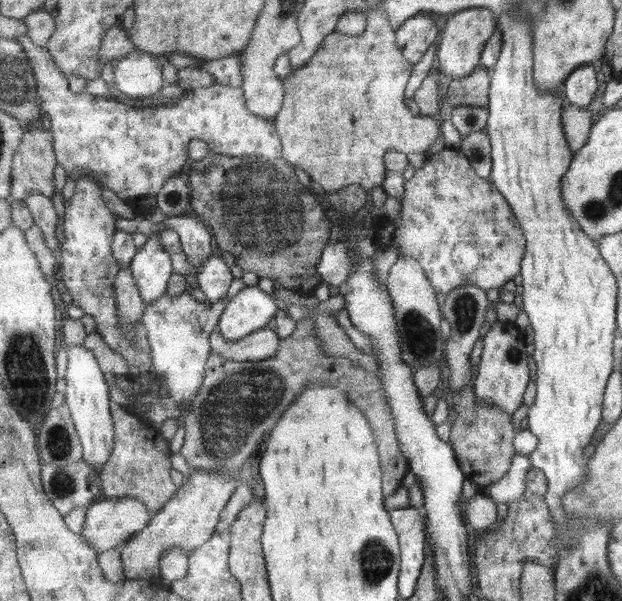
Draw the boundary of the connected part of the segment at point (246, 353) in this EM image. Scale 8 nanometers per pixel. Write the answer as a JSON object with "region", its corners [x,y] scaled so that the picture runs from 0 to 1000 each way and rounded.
{"region":[[[354,542],[339,557],[339,574],[350,591],[378,601],[420,601],[437,596],[449,581],[452,564],[441,549],[426,544],[383,567],[367,567],[354,554]]]}

